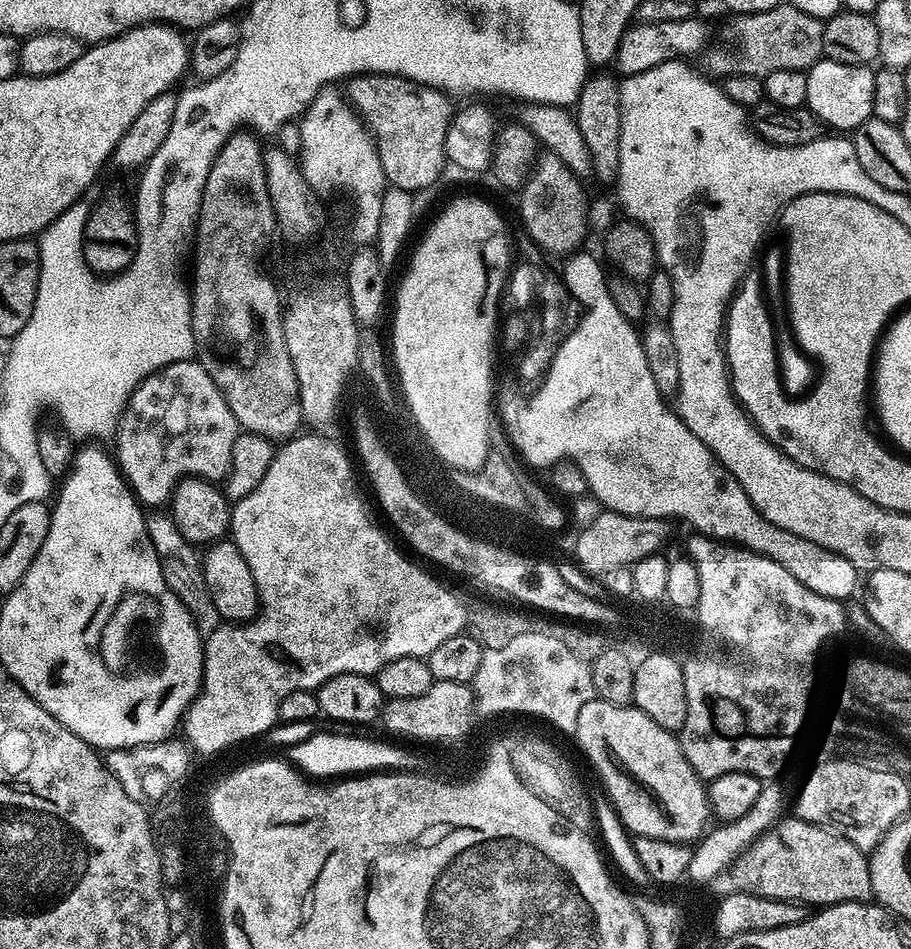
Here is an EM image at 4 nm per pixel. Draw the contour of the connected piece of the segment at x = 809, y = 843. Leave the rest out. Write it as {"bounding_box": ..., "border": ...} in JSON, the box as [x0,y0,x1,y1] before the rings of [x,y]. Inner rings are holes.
{"bounding_box":[734,819,872,906],"border":[[[781,819],[741,854],[734,865],[735,887],[755,896],[794,900],[809,906],[871,901],[872,865],[865,849],[854,846],[854,842],[823,823],[791,819]]]}

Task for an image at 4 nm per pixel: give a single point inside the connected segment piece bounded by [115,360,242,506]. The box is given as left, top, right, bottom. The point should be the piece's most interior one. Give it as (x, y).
(159, 446)

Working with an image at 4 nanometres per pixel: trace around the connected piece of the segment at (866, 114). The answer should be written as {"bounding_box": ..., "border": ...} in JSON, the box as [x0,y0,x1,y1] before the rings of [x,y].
{"bounding_box":[806,58,875,130],"border":[[[821,58],[807,69],[806,107],[829,129],[854,130],[862,122],[873,119],[875,71],[863,64],[843,64]]]}

